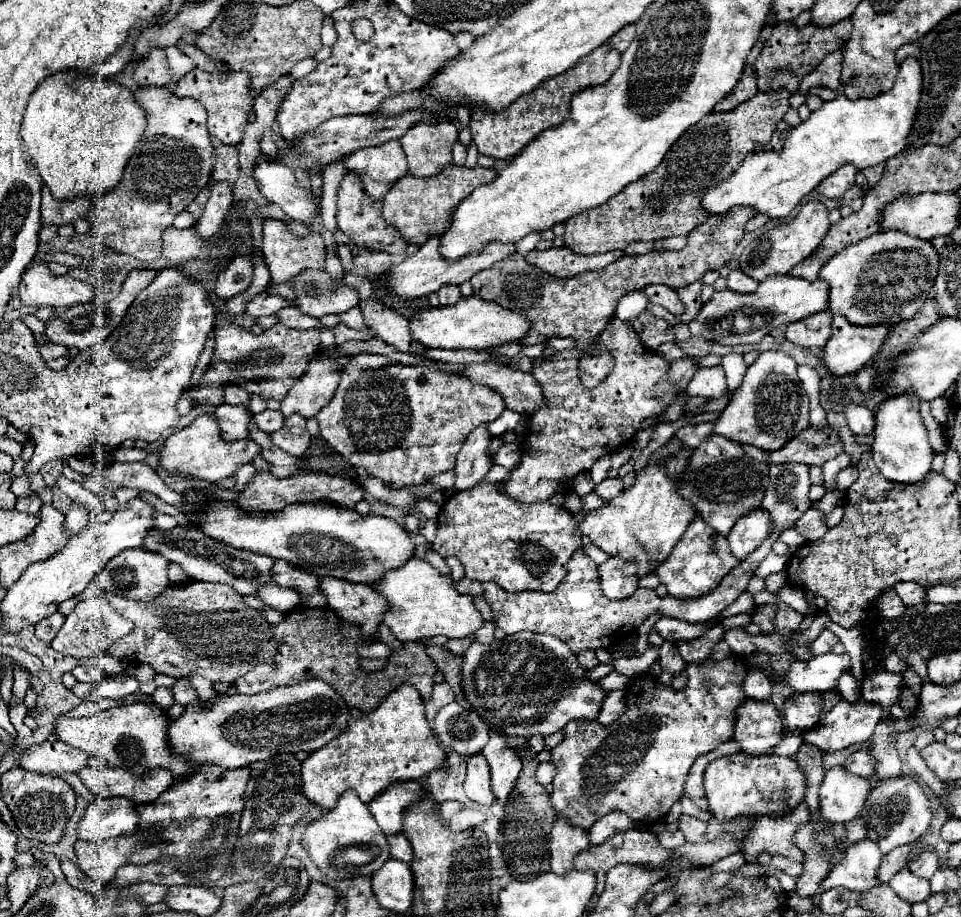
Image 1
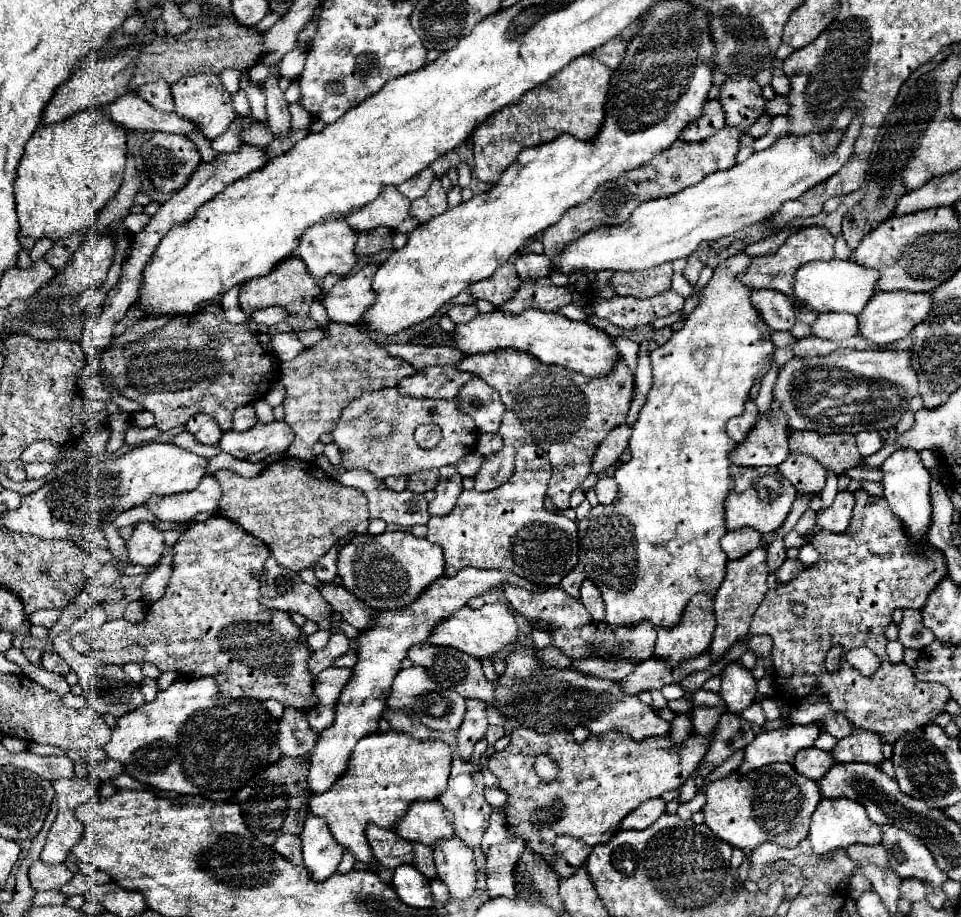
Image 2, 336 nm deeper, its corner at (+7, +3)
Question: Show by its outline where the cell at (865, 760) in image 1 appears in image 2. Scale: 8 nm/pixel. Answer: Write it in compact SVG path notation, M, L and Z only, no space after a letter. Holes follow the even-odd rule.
M804 748L796 754L794 758L794 768L796 772L808 776L810 780L818 782L826 776L828 768L832 768L836 764L836 760L832 760L832 752L826 750L818 750L818 748Z

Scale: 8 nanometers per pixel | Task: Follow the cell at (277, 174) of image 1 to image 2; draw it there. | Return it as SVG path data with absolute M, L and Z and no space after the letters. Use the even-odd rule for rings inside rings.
M336 218L336 220L328 220L328 222L318 222L318 224L312 224L310 228L306 228L304 236L300 238L300 246L298 246L296 254L304 260L308 272L314 274L316 278L324 278L328 272L344 276L356 264L356 254L354 254L356 238L358 238L358 234L352 232L352 228L348 228L344 218Z

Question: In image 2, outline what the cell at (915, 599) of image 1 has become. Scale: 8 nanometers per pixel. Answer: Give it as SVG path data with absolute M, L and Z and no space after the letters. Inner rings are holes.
M904 610L904 618L899 624L898 640L905 648L916 648L916 650L926 648L934 640L932 630L928 630L922 624L920 610Z

